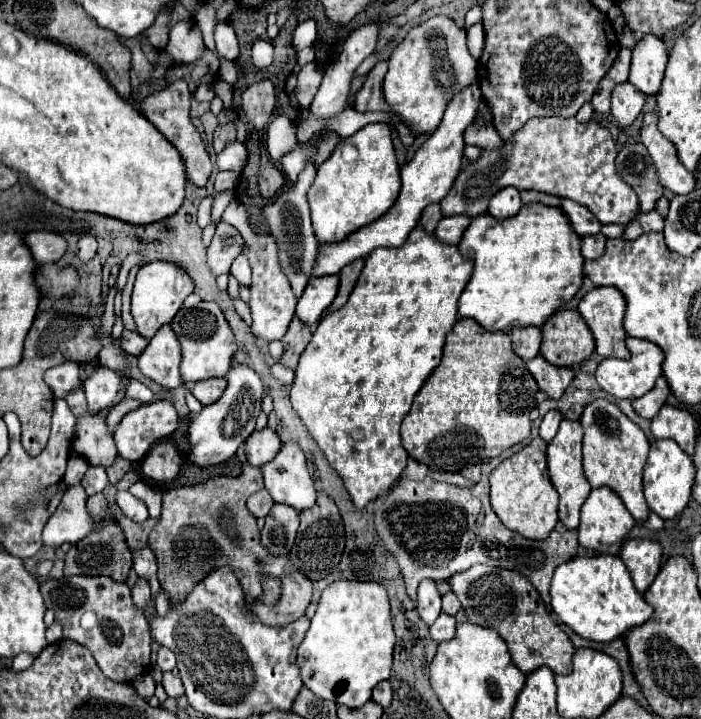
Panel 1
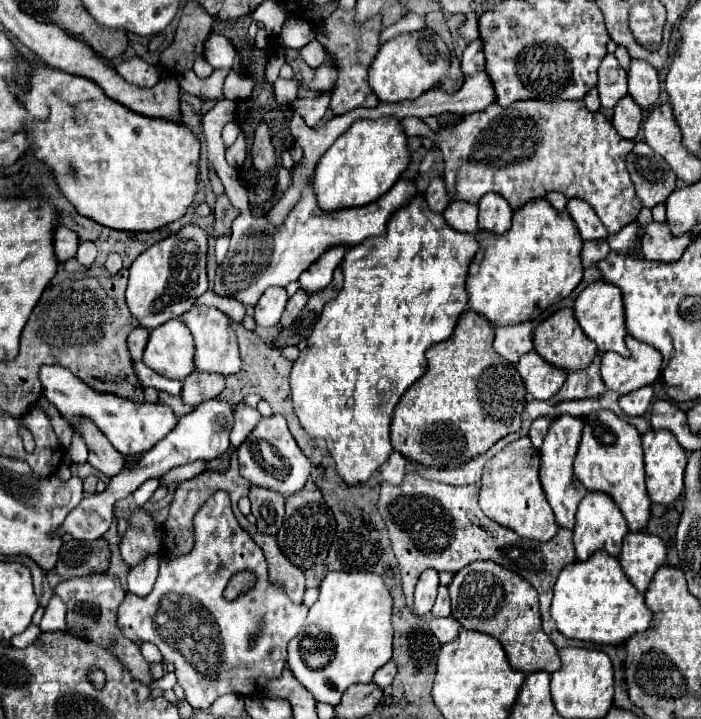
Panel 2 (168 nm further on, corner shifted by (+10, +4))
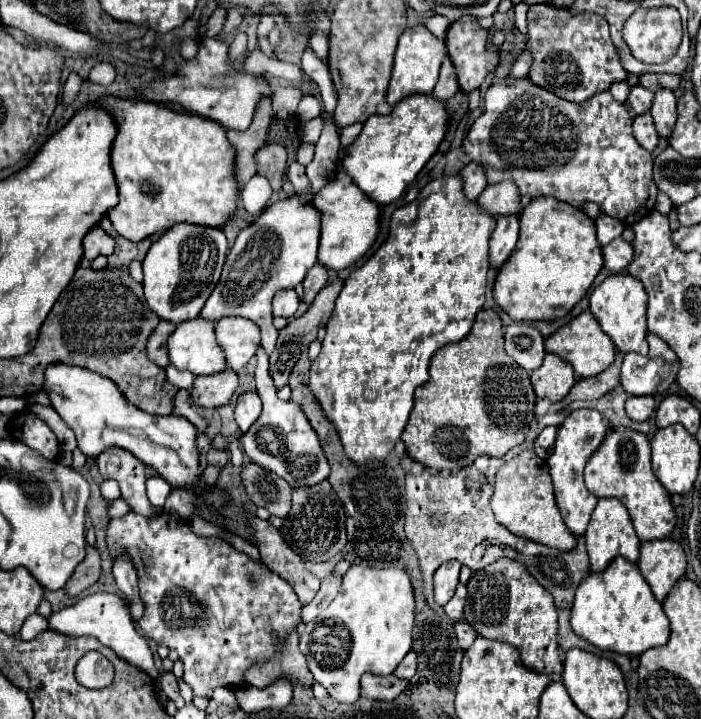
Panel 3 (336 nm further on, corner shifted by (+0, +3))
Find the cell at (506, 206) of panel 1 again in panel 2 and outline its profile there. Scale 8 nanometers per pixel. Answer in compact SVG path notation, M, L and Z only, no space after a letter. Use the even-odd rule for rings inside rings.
M488 193L480 199L480 215L478 215L478 229L502 235L510 229L512 223L512 209L508 201L496 193Z

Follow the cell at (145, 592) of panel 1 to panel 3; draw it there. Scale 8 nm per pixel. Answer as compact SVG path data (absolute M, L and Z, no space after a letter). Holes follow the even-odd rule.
M110 446L96 458L96 464L102 478L112 478L120 484L122 498L130 504L132 512L146 518L160 514L160 510L154 508L146 498L146 466L138 458L134 458L134 454L118 446Z

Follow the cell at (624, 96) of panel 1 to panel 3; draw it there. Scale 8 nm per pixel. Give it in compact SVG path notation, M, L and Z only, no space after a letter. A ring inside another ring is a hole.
M650 112L646 114L638 114L632 122L632 132L634 138L638 138L638 142L646 148L646 150L654 150L654 146L658 144L658 132L654 126L654 120L650 116Z

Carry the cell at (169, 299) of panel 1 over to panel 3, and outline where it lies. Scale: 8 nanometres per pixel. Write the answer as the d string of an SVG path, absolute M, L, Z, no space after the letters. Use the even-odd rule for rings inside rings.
M178 224L152 244L142 262L142 286L148 306L158 314L160 320L178 324L182 320L200 318L200 312L220 278L226 248L228 244L222 228L200 224Z

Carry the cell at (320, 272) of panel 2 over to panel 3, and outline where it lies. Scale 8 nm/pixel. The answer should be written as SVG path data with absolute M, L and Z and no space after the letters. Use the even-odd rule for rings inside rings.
M340 168L334 174L334 182L330 182L330 186L324 186L314 202L322 210L322 220L324 220L318 264L322 264L326 270L340 272L352 266L358 258L362 258L376 240L378 204L370 202L366 194L362 194L354 184L350 184L350 178L346 178Z

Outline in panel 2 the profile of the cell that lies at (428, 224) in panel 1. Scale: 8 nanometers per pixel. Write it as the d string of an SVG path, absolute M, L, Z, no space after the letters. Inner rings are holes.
M436 175L432 177L428 189L426 189L426 199L428 199L428 205L434 213L442 213L446 209L446 205L450 205L450 197L448 197L448 191L446 191L446 185L444 185L444 179L442 175Z

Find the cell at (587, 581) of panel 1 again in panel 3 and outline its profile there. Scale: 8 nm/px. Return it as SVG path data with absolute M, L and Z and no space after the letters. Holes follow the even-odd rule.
M614 558L606 570L590 572L578 586L570 610L572 630L590 644L618 654L640 656L644 650L668 642L670 626L662 604L654 598L648 582L636 564L626 558Z

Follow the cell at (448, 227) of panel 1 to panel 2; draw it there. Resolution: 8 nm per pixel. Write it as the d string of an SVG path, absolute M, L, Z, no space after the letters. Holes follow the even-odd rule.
M452 201L448 205L448 209L444 211L444 219L446 223L462 233L476 233L478 225L476 225L476 217L478 217L478 203L472 205L468 201Z

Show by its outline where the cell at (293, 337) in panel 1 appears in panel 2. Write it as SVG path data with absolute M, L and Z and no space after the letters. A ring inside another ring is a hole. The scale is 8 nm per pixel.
M298 289L290 299L288 299L288 305L286 305L286 311L284 311L284 315L282 315L282 319L280 319L280 325L282 327L288 327L288 325L292 325L292 321L298 317L298 313L304 309L304 305L306 305L306 301L308 301L308 293L304 293L304 289Z

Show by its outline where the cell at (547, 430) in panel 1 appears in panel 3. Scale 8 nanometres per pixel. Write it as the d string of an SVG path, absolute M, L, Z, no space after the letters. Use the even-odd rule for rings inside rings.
M546 426L542 432L540 432L540 436L536 438L536 442L534 442L534 450L536 450L536 454L540 456L540 458L548 458L550 454L552 454L552 450L554 450L554 440L556 440L556 428L554 426Z

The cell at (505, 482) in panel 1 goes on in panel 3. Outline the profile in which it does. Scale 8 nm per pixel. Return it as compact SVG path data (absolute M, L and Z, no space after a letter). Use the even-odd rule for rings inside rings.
M534 448L520 452L516 458L506 462L498 470L490 504L492 504L496 520L522 538L528 538L528 540L534 540L538 544L546 544L558 550L572 550L576 546L576 536L566 528L558 512L548 464L546 460L536 456Z

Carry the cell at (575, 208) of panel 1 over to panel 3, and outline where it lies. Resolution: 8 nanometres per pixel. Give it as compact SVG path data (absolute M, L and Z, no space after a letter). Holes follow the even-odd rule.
M600 214L596 220L596 230L598 230L598 242L602 246L606 246L608 242L612 242L614 238L618 238L618 220L608 216L608 214Z

